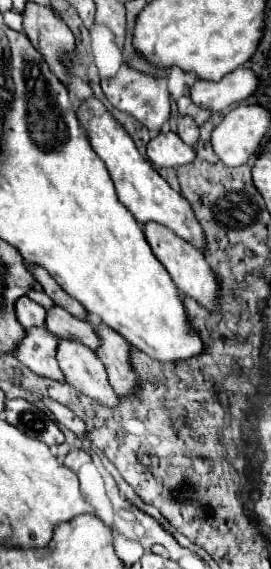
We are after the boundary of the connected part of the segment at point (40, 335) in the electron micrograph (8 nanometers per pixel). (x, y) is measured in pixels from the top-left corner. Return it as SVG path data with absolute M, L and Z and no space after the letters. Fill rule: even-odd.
M32 327L26 331L26 339L22 339L16 349L16 357L36 375L64 383L64 375L56 361L56 349L56 335L48 333L44 327Z

